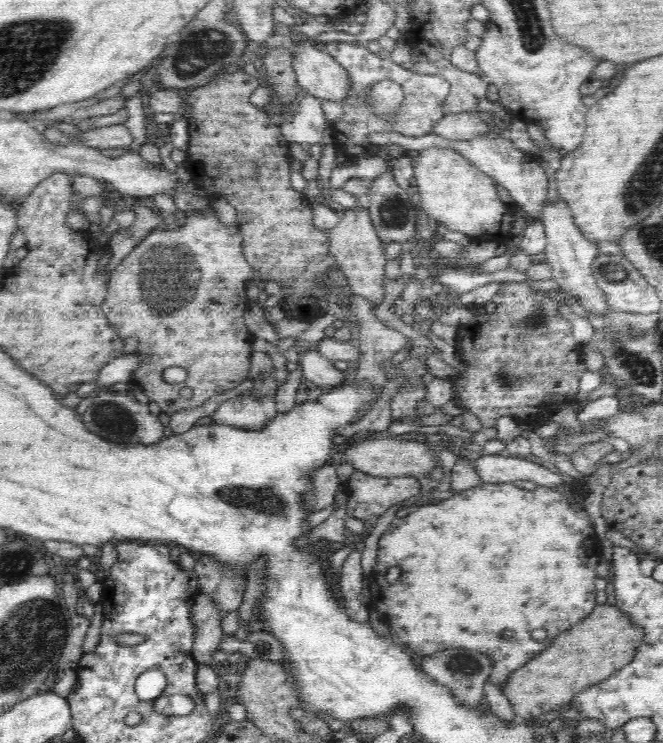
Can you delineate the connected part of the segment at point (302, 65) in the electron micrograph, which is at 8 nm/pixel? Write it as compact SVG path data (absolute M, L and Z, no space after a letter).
M294 38L292 67L302 93L320 100L347 101L353 89L350 73L327 51L313 47L311 40Z

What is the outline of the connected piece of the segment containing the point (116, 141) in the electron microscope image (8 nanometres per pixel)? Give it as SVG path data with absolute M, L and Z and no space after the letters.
M122 124L102 126L102 128L84 131L79 137L82 144L98 150L110 148L127 149L134 140L134 136Z

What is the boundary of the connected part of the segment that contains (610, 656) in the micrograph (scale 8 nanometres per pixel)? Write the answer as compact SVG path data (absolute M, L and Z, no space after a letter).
M608 604L596 606L588 618L566 630L566 634L558 634L548 650L532 658L522 670L510 674L501 691L510 701L517 718L536 720L552 708L568 705L578 690L584 690L590 682L600 682L629 663L637 654L637 648L645 642L644 637L645 628L620 608Z

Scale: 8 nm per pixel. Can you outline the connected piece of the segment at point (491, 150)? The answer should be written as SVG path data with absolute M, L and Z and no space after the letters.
M428 134L420 138L402 136L400 146L408 151L426 150L427 147L453 147L469 159L480 171L490 176L495 184L501 184L508 190L513 202L518 204L530 221L536 221L536 214L546 206L548 201L548 176L542 169L538 155L520 152L513 146L507 135L504 137L479 137L473 141L450 141L436 134Z

